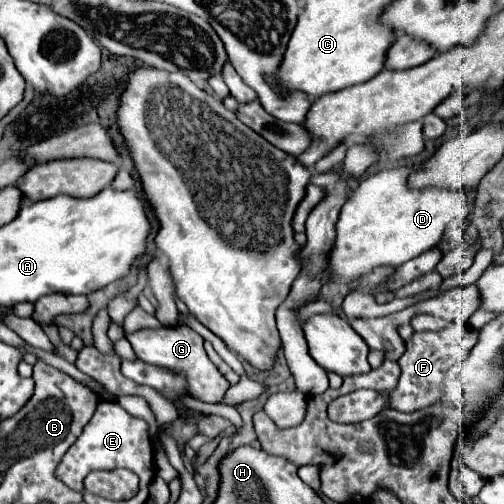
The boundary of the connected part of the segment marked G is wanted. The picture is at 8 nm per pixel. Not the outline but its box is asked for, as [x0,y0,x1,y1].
[126,326,230,402]

